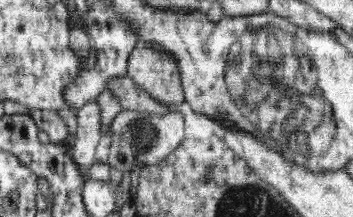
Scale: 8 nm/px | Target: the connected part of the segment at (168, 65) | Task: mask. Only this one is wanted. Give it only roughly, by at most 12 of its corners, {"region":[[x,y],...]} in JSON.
{"region":[[138,40],[126,75],[159,104],[185,100],[174,56]]}

